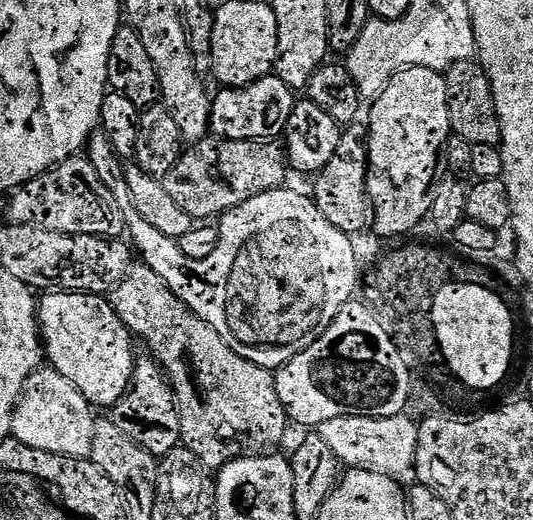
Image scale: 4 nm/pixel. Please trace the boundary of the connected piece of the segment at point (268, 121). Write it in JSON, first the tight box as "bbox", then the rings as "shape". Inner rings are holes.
{"bbox":[209,76,296,140],"shape":[[[277,76],[258,78],[247,86],[232,86],[219,89],[219,94],[213,95],[210,104],[210,129],[209,133],[216,138],[227,138],[228,140],[265,140],[277,138],[285,131],[288,120],[294,111],[296,101],[295,91],[291,90],[284,80]]]}

